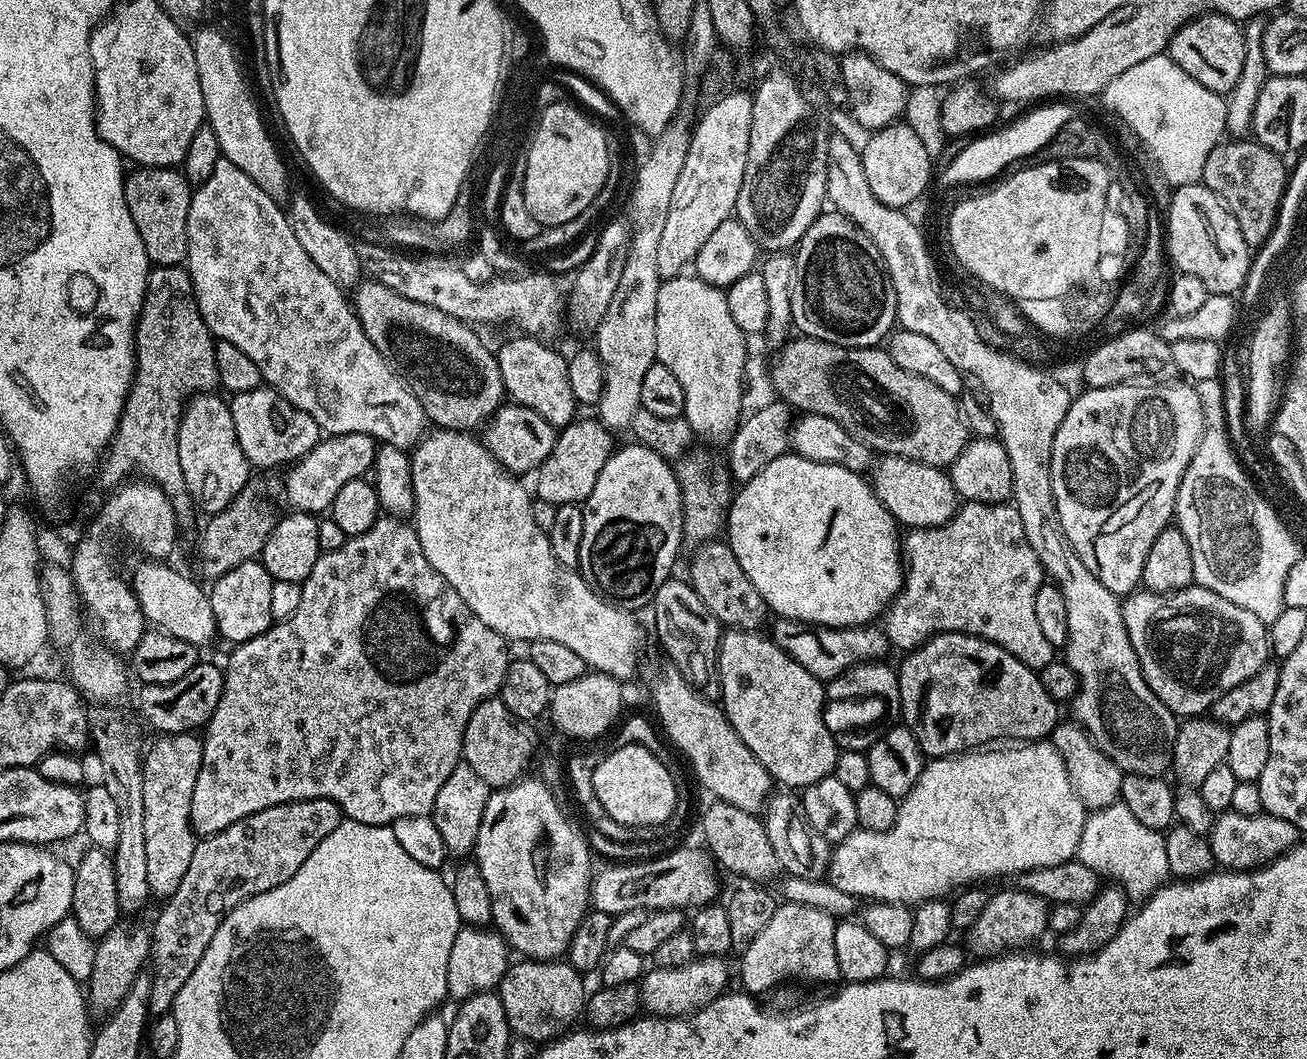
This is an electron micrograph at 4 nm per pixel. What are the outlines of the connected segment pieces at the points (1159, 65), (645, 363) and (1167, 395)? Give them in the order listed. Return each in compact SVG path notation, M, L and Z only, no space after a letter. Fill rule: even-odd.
M1171 56L1148 58L1105 86L1100 94L1115 117L1130 122L1154 148L1164 172L1172 182L1196 184L1203 179L1207 155L1225 135L1225 97L1206 89L1186 74Z
M677 118L672 121L671 124L666 126L666 130L662 130L659 136L655 137L651 141L652 153L645 158L644 161L635 169L634 181L636 185L632 188L632 216L630 215L630 227L632 229L632 246L628 250L628 257L626 258L626 270L622 270L622 278L618 281L618 290L614 290L614 298L610 298L610 306L606 309L606 314L602 318L602 322L594 330L594 336L596 336L596 344L594 343L594 351L600 360L600 365L604 371L604 384L603 392L600 395L600 400L596 405L597 419L600 423L604 424L611 431L618 432L618 430L627 429L630 422L633 420L634 414L640 408L641 394L642 394L642 381L646 378L646 370L650 370L650 366L657 363L656 359L656 311L658 310L658 298L660 297L660 286L662 278L658 274L658 241L662 239L662 230L666 226L666 214L670 214L670 198L674 195L674 185L678 183L678 174L682 174L682 166L686 166L686 158L688 157L688 151L690 150L690 142L692 141L693 125L687 124L683 118Z
M1133 382L1131 384L1115 384L1105 388L1088 388L1081 396L1072 401L1070 410L1066 410L1066 418L1058 426L1058 434L1054 434L1054 450L1052 451L1052 493L1056 503L1056 513L1062 522L1064 536L1070 542L1074 554L1082 558L1082 566L1106 586L1115 596L1124 598L1141 587L1142 566L1146 566L1146 554L1150 554L1150 546L1154 546L1154 538L1162 534L1162 530L1173 523L1178 498L1178 486L1186 474L1186 466L1190 466L1190 458L1194 458L1194 450L1198 450L1198 442L1203 438L1204 404L1200 396L1188 382Z

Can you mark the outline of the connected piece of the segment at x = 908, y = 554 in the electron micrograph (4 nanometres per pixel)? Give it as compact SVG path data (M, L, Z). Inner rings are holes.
M971 502L961 503L956 509L954 518L937 528L913 528L903 537L902 556L906 561L906 575L904 577L904 587L895 596L891 604L888 605L883 617L882 627L888 635L888 643L893 649L901 648L901 653L907 654L926 643L931 636L937 636L943 632L964 632L967 636L981 636L983 640L994 642L1002 646L1018 662L1034 669L1042 669L1054 658L1054 649L1050 642L1046 642L1042 630L1038 627L1038 621L1034 614L1034 594L1038 594L1040 587L1046 583L1046 573L1042 565L1038 562L1038 554L1034 554L1034 549L1030 547L1030 542L1026 542L1026 530L1022 530L1022 518L1018 518L1018 510L1011 503L1007 504L973 504Z

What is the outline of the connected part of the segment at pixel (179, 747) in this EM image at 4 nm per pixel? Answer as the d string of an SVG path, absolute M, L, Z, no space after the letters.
M190 732L161 735L152 749L142 756L142 803L146 810L146 882L153 897L167 898L178 890L178 882L194 858L197 835L190 822L190 798L194 798L194 782L202 770L203 739Z

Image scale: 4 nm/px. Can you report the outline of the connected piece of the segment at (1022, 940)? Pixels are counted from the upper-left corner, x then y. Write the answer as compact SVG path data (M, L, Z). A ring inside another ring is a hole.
M993 891L988 897L986 910L982 910L982 914L978 916L978 922L974 922L974 926L967 929L968 944L966 943L966 948L971 955L973 952L973 957L991 958L1005 952L1027 949L1028 940L1049 931L1050 904L1048 901L1035 896L1034 893L1011 891L996 893Z

